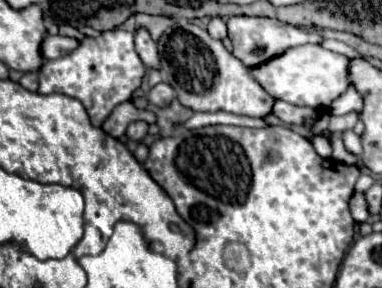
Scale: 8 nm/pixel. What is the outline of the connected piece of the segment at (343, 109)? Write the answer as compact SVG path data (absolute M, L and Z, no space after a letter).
M349 87L339 99L335 99L335 101L331 103L329 113L331 113L331 115L347 115L347 113L351 113L351 111L361 113L361 109L363 109L363 99L361 99L361 95L359 95L353 87Z

